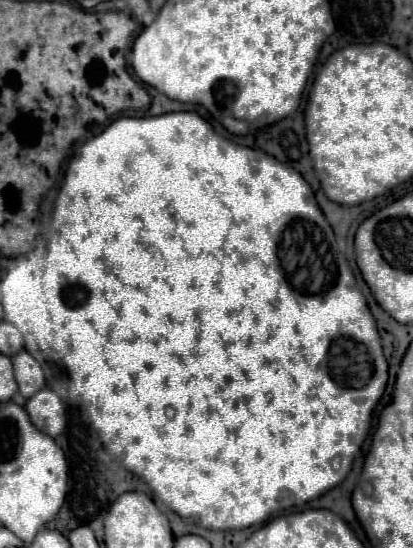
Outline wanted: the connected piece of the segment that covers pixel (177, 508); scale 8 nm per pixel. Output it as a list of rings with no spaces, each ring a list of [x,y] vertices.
[[[168,112],[168,114],[160,114],[160,116],[150,116],[150,118],[130,118],[130,116],[118,118],[102,134],[84,142],[74,152],[74,156],[72,156],[72,160],[66,168],[62,190],[60,190],[56,202],[54,202],[54,214],[52,214],[50,234],[48,234],[48,254],[46,254],[46,262],[44,262],[42,284],[44,284],[46,308],[48,308],[50,320],[52,320],[52,330],[54,330],[54,336],[56,336],[58,350],[64,354],[62,360],[64,360],[64,366],[66,366],[68,376],[70,376],[72,392],[78,396],[82,408],[86,410],[86,413],[81,413],[80,406],[74,403],[74,414],[78,414],[80,422],[85,426],[90,426],[91,423],[89,422],[92,422],[92,426],[96,430],[104,428],[104,432],[100,430],[100,438],[110,440],[110,446],[106,442],[106,450],[110,448],[110,454],[114,454],[120,460],[122,466],[126,466],[128,471],[146,482],[153,493],[166,504],[166,508],[174,510],[182,518],[194,520],[202,528],[212,528],[212,530],[248,528],[252,524],[264,522],[270,514],[274,514],[278,510],[284,510],[284,508],[290,508],[290,506],[304,506],[308,503],[308,500],[318,498],[322,492],[334,488],[336,484],[340,484],[346,478],[346,474],[352,466],[352,460],[354,460],[356,452],[360,451],[360,446],[362,446],[362,442],[369,432],[372,410],[384,394],[384,386],[386,386],[386,380],[388,380],[388,374],[386,374],[388,364],[386,364],[386,358],[382,354],[380,336],[376,332],[372,314],[370,314],[366,300],[364,300],[364,306],[362,306],[364,296],[356,286],[354,274],[352,274],[344,254],[336,246],[334,232],[332,232],[330,224],[326,222],[322,210],[314,202],[314,196],[312,196],[308,182],[294,168],[278,162],[274,156],[270,156],[261,150],[220,138],[214,132],[214,128],[210,126],[210,122],[200,118],[196,112]]]

